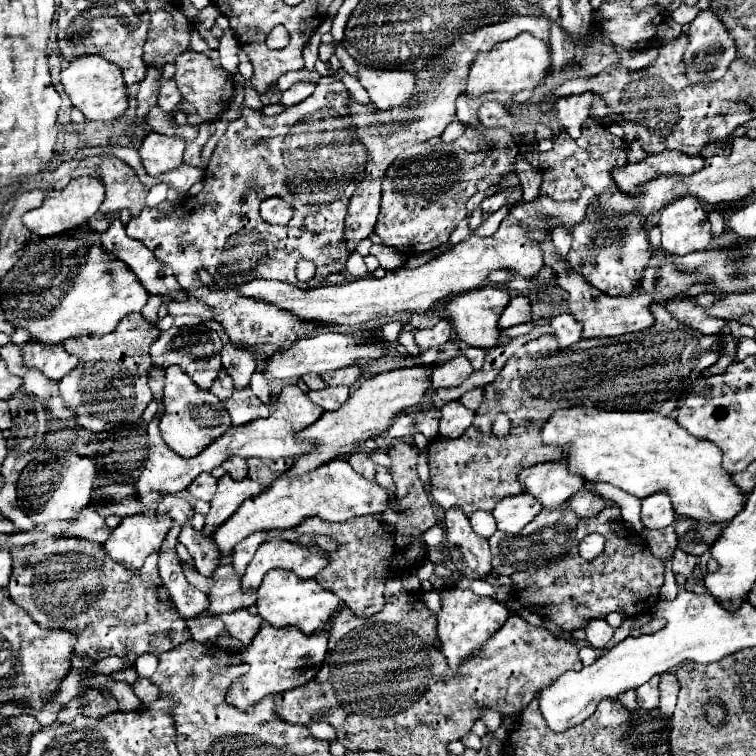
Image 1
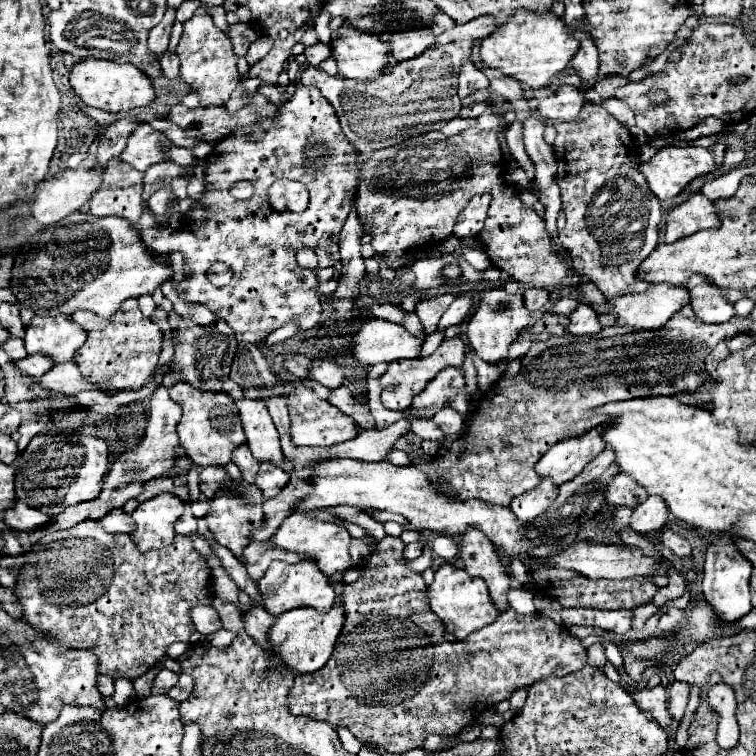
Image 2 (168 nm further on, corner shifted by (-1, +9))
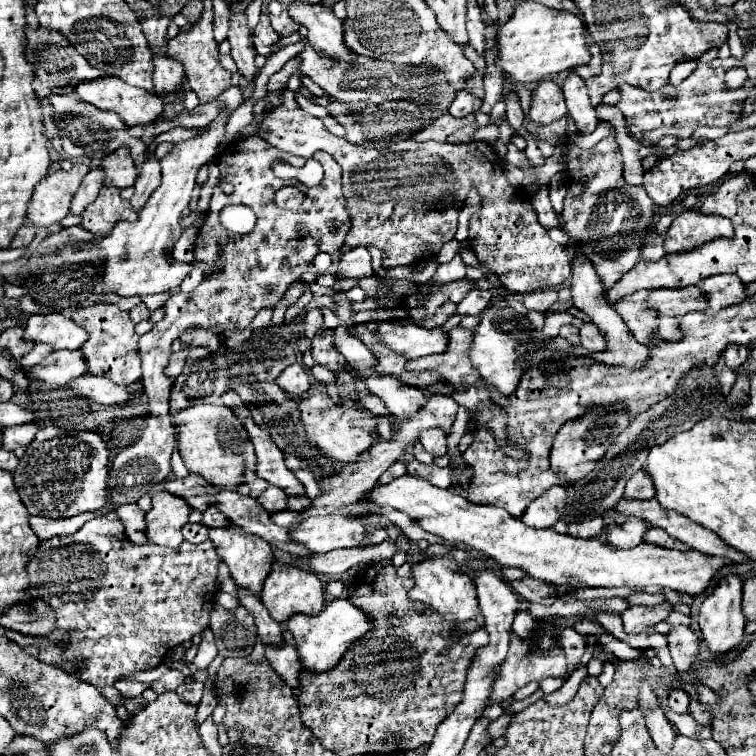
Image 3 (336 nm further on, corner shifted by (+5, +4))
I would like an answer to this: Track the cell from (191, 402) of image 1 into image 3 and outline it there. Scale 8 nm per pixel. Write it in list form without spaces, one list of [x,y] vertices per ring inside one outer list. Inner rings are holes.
[[[199,404],[199,406],[191,406],[191,408],[177,412],[175,420],[183,422],[179,426],[179,452],[181,452],[181,458],[189,472],[203,476],[213,486],[233,490],[245,482],[243,480],[245,470],[255,470],[255,450],[251,448],[251,438],[247,436],[243,422],[229,408],[213,406],[213,404]]]

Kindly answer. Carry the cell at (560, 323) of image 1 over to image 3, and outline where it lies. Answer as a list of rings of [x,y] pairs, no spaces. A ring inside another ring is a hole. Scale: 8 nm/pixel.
[[[583,324],[579,338],[581,338],[581,346],[587,348],[591,354],[607,350],[605,336],[599,332],[599,328],[595,328],[595,324]]]

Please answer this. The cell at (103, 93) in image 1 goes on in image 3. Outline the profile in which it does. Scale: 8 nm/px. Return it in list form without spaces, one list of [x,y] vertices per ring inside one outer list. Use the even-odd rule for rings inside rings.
[[[97,78],[81,82],[75,88],[79,100],[95,104],[97,108],[117,112],[127,126],[147,126],[159,112],[163,112],[163,100],[147,90],[129,86],[121,78]]]

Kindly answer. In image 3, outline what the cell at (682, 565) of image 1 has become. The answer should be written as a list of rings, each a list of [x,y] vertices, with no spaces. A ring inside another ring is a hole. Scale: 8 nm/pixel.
[[[649,528],[647,534],[643,536],[643,542],[653,542],[657,546],[665,546],[665,548],[679,548],[679,550],[687,550],[687,544],[675,540],[673,536],[669,536],[663,528]]]

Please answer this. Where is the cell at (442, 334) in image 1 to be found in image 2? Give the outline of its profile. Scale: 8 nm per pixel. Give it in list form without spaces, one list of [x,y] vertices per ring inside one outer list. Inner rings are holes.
[[[469,295],[457,297],[457,299],[451,303],[451,307],[441,315],[441,321],[439,321],[437,329],[439,329],[439,331],[445,331],[447,327],[461,325],[461,323],[469,317],[471,311],[473,311],[473,299],[471,299]]]

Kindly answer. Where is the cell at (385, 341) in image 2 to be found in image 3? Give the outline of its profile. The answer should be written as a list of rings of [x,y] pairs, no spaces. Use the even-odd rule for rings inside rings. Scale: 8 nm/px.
[[[383,322],[377,328],[381,342],[409,360],[439,354],[447,348],[447,332],[441,328],[427,330],[413,322]]]

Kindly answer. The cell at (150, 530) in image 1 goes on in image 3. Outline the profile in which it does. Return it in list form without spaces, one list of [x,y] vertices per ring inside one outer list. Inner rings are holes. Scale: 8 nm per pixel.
[[[171,492],[153,494],[153,508],[147,512],[147,538],[151,544],[179,546],[185,538],[181,528],[189,522],[193,508]]]

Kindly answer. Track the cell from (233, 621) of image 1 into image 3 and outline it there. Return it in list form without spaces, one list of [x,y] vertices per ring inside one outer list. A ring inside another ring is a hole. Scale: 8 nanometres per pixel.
[[[283,644],[281,648],[265,646],[265,656],[271,668],[283,678],[287,686],[299,688],[299,674],[303,670],[303,664],[299,664],[299,652],[295,652],[295,646],[289,644]]]

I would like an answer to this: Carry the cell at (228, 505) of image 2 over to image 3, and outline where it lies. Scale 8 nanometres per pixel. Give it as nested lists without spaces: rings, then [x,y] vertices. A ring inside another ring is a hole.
[[[239,526],[211,528],[209,538],[213,540],[219,558],[229,566],[231,578],[235,580],[237,588],[247,588],[253,596],[259,596],[261,594],[261,588],[263,588],[263,580],[271,572],[271,564],[273,564],[273,560],[271,560],[271,552],[273,552],[271,546],[263,538],[253,536],[253,534],[247,534]]]

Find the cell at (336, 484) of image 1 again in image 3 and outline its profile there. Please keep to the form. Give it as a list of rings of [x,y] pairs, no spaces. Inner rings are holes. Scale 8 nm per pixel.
[[[401,476],[395,478],[391,484],[385,486],[375,486],[373,492],[369,492],[369,502],[377,502],[377,504],[387,504],[393,506],[395,510],[415,518],[419,516],[419,526],[431,534],[437,534],[441,538],[445,538],[447,542],[465,542],[469,546],[473,546],[475,550],[481,550],[485,554],[489,554],[497,564],[501,566],[515,566],[521,568],[523,572],[527,572],[531,578],[543,580],[547,584],[559,586],[559,584],[587,584],[587,586],[603,586],[603,588],[617,588],[617,586],[629,586],[629,588],[645,588],[645,586],[659,586],[659,588],[671,588],[677,592],[687,592],[691,596],[703,594],[711,580],[717,576],[717,572],[723,566],[729,566],[733,562],[729,562],[727,558],[717,558],[717,556],[707,556],[703,552],[697,550],[687,550],[687,552],[679,552],[679,550],[667,550],[655,544],[639,544],[635,548],[627,548],[627,550],[615,550],[609,544],[597,540],[597,538],[573,538],[569,534],[561,534],[557,530],[535,530],[529,528],[527,524],[523,524],[521,520],[515,520],[507,510],[497,508],[497,506],[483,506],[483,504],[475,504],[471,500],[467,500],[461,494],[455,494],[451,490],[443,490],[437,488],[433,484],[429,484],[423,478],[417,476]]]

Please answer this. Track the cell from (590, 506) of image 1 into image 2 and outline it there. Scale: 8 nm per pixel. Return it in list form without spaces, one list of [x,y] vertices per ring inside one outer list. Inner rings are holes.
[[[615,475],[605,489],[605,501],[613,507],[627,505],[627,507],[637,507],[647,499],[647,491],[639,487],[631,477],[627,475]]]

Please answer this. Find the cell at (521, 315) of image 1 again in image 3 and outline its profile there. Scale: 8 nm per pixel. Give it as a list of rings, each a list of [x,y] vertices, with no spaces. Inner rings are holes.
[[[537,290],[537,292],[529,292],[523,296],[523,304],[529,310],[539,310],[539,312],[547,312],[551,308],[551,304],[557,302],[557,292],[555,290]]]

